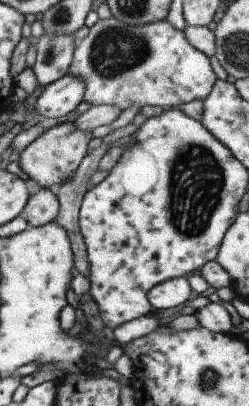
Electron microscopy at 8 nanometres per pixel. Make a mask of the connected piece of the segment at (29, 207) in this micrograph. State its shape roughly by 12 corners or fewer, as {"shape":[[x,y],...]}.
{"shape":[[48,188],[28,196],[21,216],[27,227],[54,221],[57,197]]}

